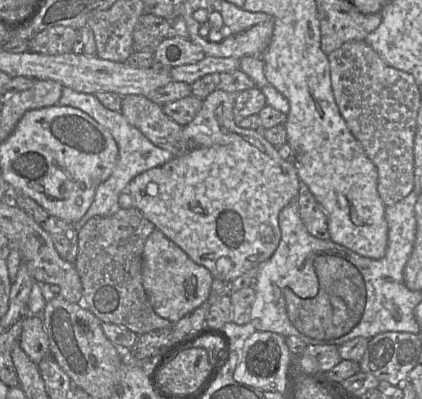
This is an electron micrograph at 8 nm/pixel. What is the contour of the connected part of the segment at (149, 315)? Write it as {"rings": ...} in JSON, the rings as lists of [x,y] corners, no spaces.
{"rings":[[[135,207],[120,208],[106,217],[92,217],[78,232],[78,253],[75,268],[82,284],[82,302],[101,322],[124,326],[137,335],[171,327],[173,323],[153,310],[142,285],[143,248],[148,236],[155,230],[152,222]]]}

